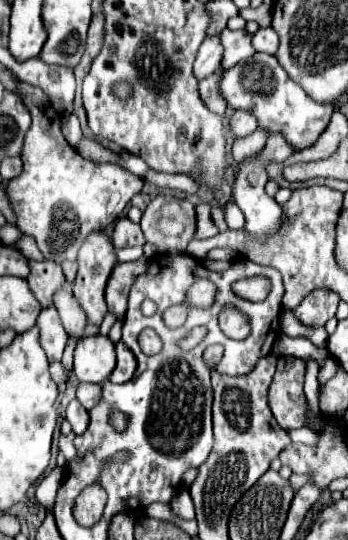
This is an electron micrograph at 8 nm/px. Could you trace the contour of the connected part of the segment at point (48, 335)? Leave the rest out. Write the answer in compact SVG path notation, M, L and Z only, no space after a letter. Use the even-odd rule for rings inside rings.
M55 307L43 309L37 319L37 327L39 327L39 341L47 353L47 359L59 361L63 355L63 349L67 345L67 333L59 321L57 309Z

